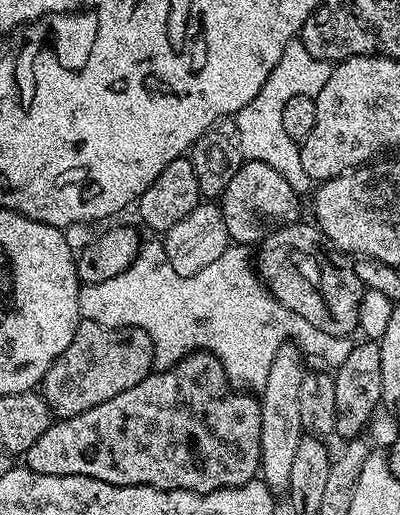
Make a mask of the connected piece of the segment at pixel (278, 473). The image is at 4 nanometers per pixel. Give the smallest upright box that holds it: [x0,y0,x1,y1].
[258,343,306,495]

